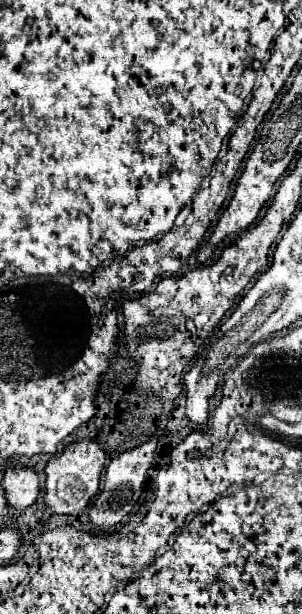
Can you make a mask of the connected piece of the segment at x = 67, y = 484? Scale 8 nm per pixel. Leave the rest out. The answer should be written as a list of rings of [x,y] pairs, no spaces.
[[[81,440],[69,444],[61,456],[55,456],[47,462],[47,494],[45,502],[55,514],[73,514],[85,510],[89,500],[99,492],[99,476],[105,466],[105,450],[93,440]]]

